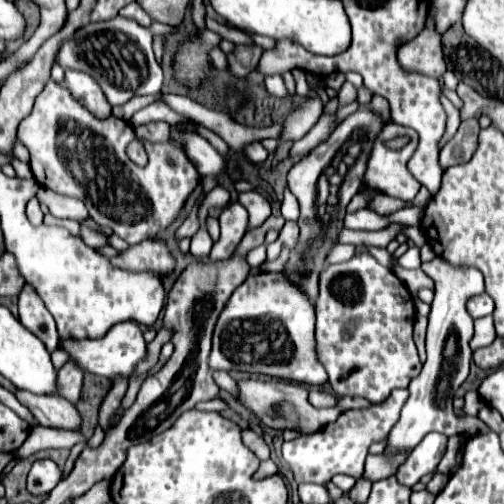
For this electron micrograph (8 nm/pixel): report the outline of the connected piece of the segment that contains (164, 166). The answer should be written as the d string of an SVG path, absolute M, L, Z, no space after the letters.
M52 79L50 83L46 81L44 89L38 93L34 101L32 113L26 119L22 119L18 127L18 141L30 151L30 167L36 181L42 187L46 183L46 189L52 189L60 195L82 199L90 217L100 227L110 227L112 233L124 239L128 245L136 245L164 231L178 217L186 197L200 183L198 171L192 167L192 163L188 163L186 155L172 143L146 143L148 165L138 167L126 155L126 147L132 139L134 129L128 121L122 121L114 115L110 115L108 119L94 119L94 115L90 115L86 107L82 107L64 85L58 85Z

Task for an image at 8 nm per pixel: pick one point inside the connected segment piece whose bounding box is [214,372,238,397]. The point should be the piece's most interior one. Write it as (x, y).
(224, 381)

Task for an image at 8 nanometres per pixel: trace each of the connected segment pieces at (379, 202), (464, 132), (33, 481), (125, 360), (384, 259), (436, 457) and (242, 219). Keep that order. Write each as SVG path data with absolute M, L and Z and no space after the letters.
M378 193L374 199L368 201L368 209L376 211L378 215L380 215L380 213L382 213L382 215L390 215L390 213L402 209L404 205L406 205L404 201L394 199L394 197L388 197L388 195L384 195L384 193Z
M466 119L460 123L458 133L440 151L442 169L450 165L466 163L470 159L470 155L474 153L474 147L478 147L478 131L480 131L480 125L476 119Z
M38 459L32 463L32 469L28 473L28 487L30 487L28 491L32 495L48 495L50 489L58 485L60 475L62 471L52 459Z
M134 321L114 325L100 339L60 339L58 347L62 351L66 351L70 361L74 365L78 365L82 371L88 371L88 373L94 373L94 375L104 375L108 379L116 377L116 375L124 375L124 377L130 379L130 375L134 373L134 367L146 355L146 341L142 337L140 327Z
M369 247L368 252L377 259L379 263L387 266L392 270L391 259L392 255L385 248Z
M438 433L426 435L422 439L422 443L418 443L418 447L414 447L408 461L404 465L400 465L400 469L396 473L398 481L402 485L412 487L424 475L434 473L442 455L444 455L444 451L446 451L446 443L448 443L446 435L438 435Z
M236 201L228 203L220 215L220 239L214 243L210 261L228 259L234 253L234 247L240 243L242 235L248 229L248 213L246 209Z

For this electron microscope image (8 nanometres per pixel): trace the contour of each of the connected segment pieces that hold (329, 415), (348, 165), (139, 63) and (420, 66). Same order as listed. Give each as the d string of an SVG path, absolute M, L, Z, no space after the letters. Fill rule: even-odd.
M246 379L238 383L240 387L240 401L254 413L258 415L262 425L274 427L274 429L302 429L306 433L316 433L322 427L326 427L328 423L332 423L334 419L338 419L338 415L342 415L348 409L366 409L373 405L366 399L350 399L350 397L342 397L336 407L330 409L316 409L310 407L308 403L308 391L302 389L296 383L286 383L286 381L254 381L254 379Z
M360 107L360 111L346 117L322 145L318 145L308 157L300 159L288 173L288 187L300 203L300 235L282 273L292 283L298 283L298 287L312 303L318 297L318 277L326 267L326 257L338 243L338 235L344 229L346 205L360 189L360 179L366 171L370 145L384 125L386 123L378 119L378 115Z
M114 17L110 21L98 21L98 23L86 21L80 29L76 29L76 33L72 37L68 37L60 45L56 61L64 69L84 71L84 73L92 75L92 79L102 87L110 105L124 105L126 101L130 101L138 93L160 93L162 69L160 69L160 65L154 57L154 51L152 51L152 41L154 41L154 35L158 35L158 33L164 33L164 25L160 25L160 23L152 23L150 27L142 27L136 21L122 19L122 17Z
M432 9L426 15L424 29L398 51L398 61L406 71L418 71L440 79L446 71L444 51L442 51L442 35L436 31Z

